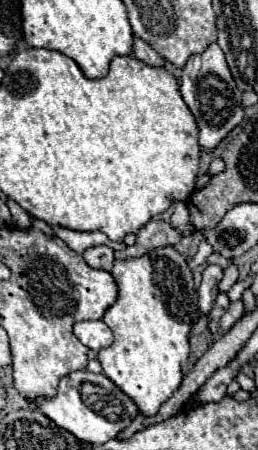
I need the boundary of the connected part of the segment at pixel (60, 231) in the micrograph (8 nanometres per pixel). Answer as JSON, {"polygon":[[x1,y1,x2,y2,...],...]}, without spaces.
{"polygon":[[53,225,53,231,55,231,55,235,59,239,63,239,77,253,83,253,85,249,95,247,95,245,107,245,107,247,111,247,114,251,120,251,126,247,126,245,123,245,123,242,111,241,101,231,73,231,73,229,67,229,67,227,61,227,61,225]]}

